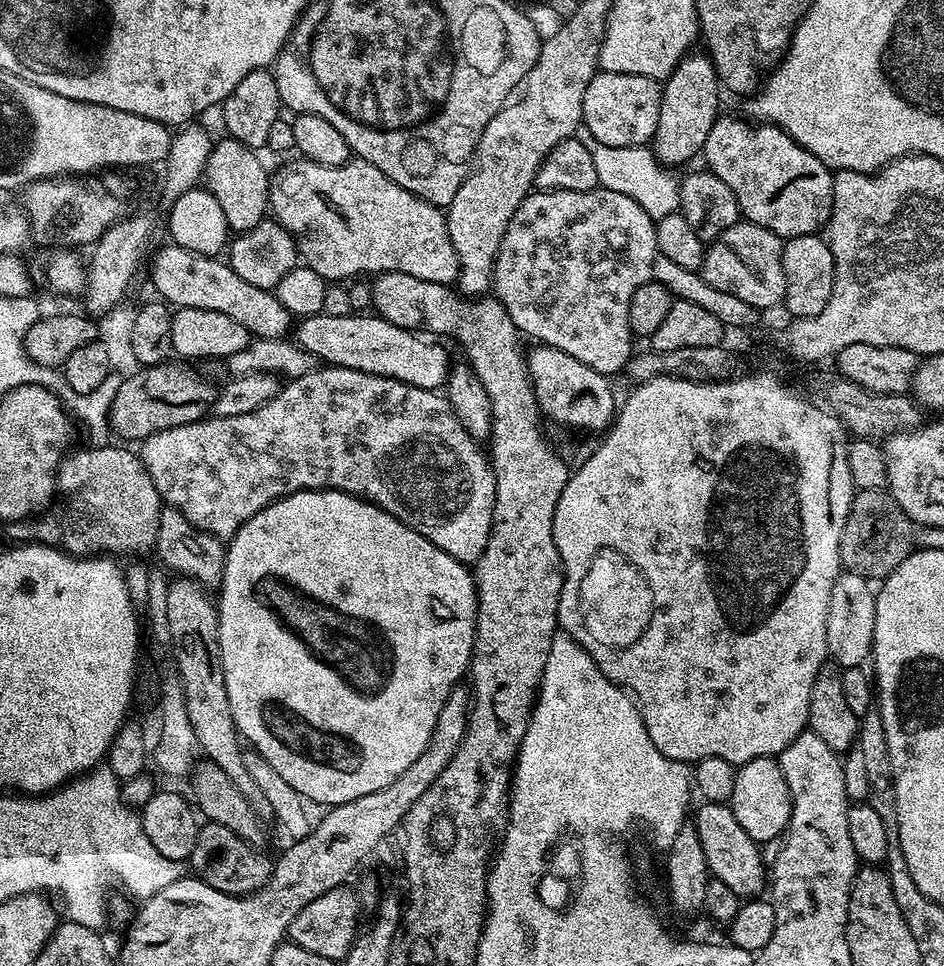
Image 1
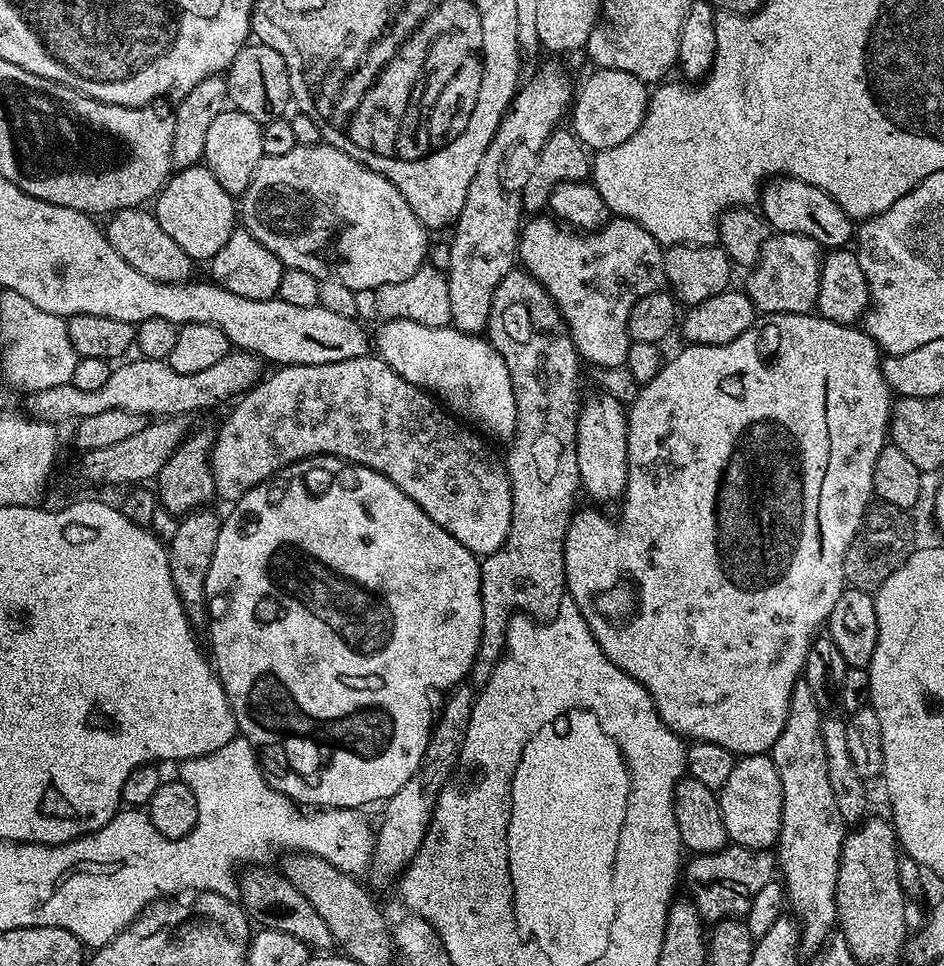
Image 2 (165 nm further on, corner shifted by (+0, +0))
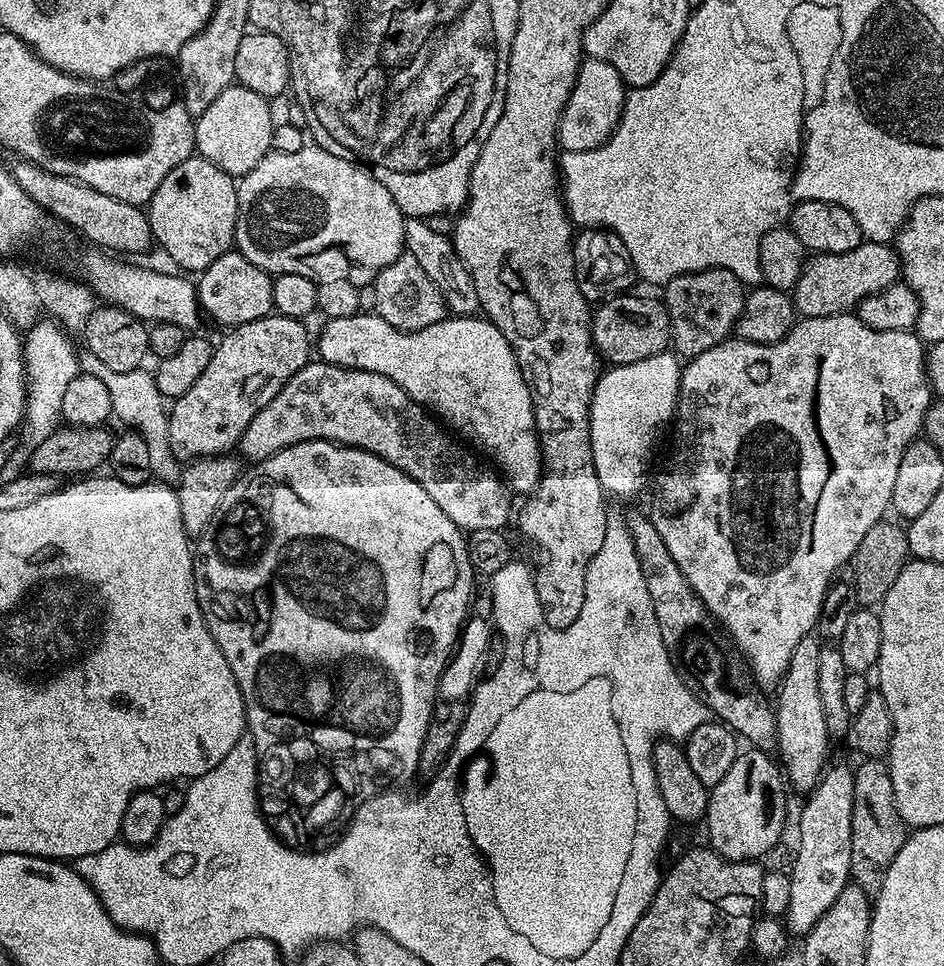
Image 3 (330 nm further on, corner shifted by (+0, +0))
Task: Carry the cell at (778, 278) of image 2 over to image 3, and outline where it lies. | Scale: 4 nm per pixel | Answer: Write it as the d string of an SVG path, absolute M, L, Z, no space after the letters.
M865 242L846 254L813 255L800 271L798 282L790 289L792 304L801 317L848 314L868 296L897 283L902 276L900 257L888 244Z

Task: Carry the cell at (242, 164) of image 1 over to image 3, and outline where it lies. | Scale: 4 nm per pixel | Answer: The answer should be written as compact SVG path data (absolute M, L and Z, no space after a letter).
M233 86L222 90L201 116L195 117L196 146L195 151L203 160L214 162L227 176L239 178L244 176L272 146L272 108L262 94L254 94L254 90Z

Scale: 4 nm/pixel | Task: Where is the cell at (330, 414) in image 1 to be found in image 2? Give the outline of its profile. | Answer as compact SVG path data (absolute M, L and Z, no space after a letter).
M376 354L346 358L346 362L330 362L329 364L285 364L277 367L275 371L273 376L265 375L255 387L250 388L239 397L240 405L225 418L220 433L218 431L215 433L210 463L212 478L216 483L217 493L221 497L224 495L228 502L235 502L254 486L275 476L276 473L294 462L305 460L311 456L336 456L339 460L349 460L351 464L361 464L390 478L390 482L394 482L394 486L398 486L398 490L402 490L402 494L406 494L406 498L418 502L418 506L422 506L422 510L426 510L426 514L430 514L430 518L434 518L434 522L438 522L438 526L442 526L442 530L446 530L446 534L458 538L458 542L462 542L462 546L466 546L466 550L473 552L477 558L489 556L499 548L503 548L512 521L512 487L508 481L505 461L501 457L499 460L483 444L485 441L471 427L465 426L455 415L445 411L424 389L406 382L406 378L402 378L402 374L395 372L386 361L380 359Z

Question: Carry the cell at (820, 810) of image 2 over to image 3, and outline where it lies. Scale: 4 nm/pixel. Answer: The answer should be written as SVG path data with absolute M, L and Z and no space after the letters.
M808 635L798 642L790 658L790 666L780 680L778 693L780 701L775 701L776 739L775 747L780 747L779 763L787 783L792 784L801 794L815 788L824 773L828 760L830 737L826 726L826 714L822 714L822 694L818 694L818 662L822 658L822 644L815 635Z

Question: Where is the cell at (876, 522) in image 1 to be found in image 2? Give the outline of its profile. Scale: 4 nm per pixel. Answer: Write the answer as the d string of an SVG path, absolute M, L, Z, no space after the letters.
M883 502L869 507L864 514L864 523L856 533L851 546L846 550L844 579L849 585L863 592L875 592L905 564L914 551L912 544L912 524L908 521L909 513L903 508L895 508Z

